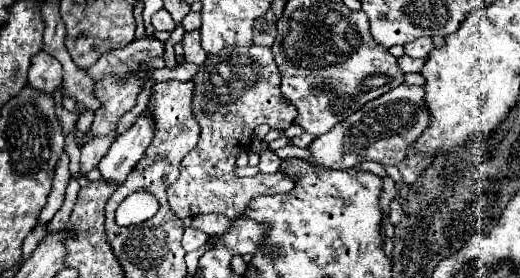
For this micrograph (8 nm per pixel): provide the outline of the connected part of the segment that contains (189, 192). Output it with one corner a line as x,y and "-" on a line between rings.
231,46
231,48
223,48
217,54
217,62
203,62
203,70
199,70
191,82
195,84
193,88
193,114
195,120
199,122
201,128
201,136
197,146
183,158
181,164
181,176
179,180
169,186
169,204
173,208
173,212
181,218
193,218
199,214
227,214
229,218
241,216
243,210
247,208
247,204
257,198
257,196
265,196
265,194
285,194
293,190
293,184
289,180
289,176
285,172
265,174
259,172
251,178
239,178
235,174
235,158
241,150
249,148
251,144
251,136
253,130
261,124
267,124
269,128
275,130
287,130
295,116
297,116
297,108
293,104
283,104
283,96
279,90
281,84
281,74
277,70
277,64
273,60
273,52
267,46

